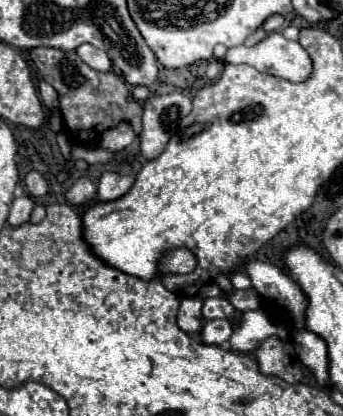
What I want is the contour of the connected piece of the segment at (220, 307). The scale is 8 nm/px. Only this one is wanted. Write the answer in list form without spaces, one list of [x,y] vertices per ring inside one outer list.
[[[207,298],[203,302],[205,320],[213,320],[213,318],[229,318],[229,320],[233,320],[233,314],[235,314],[235,308],[225,298]]]

